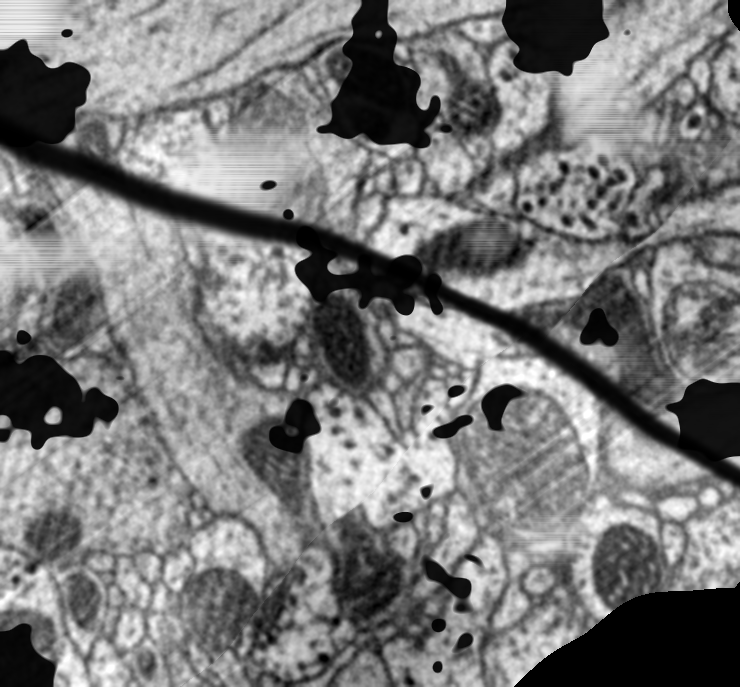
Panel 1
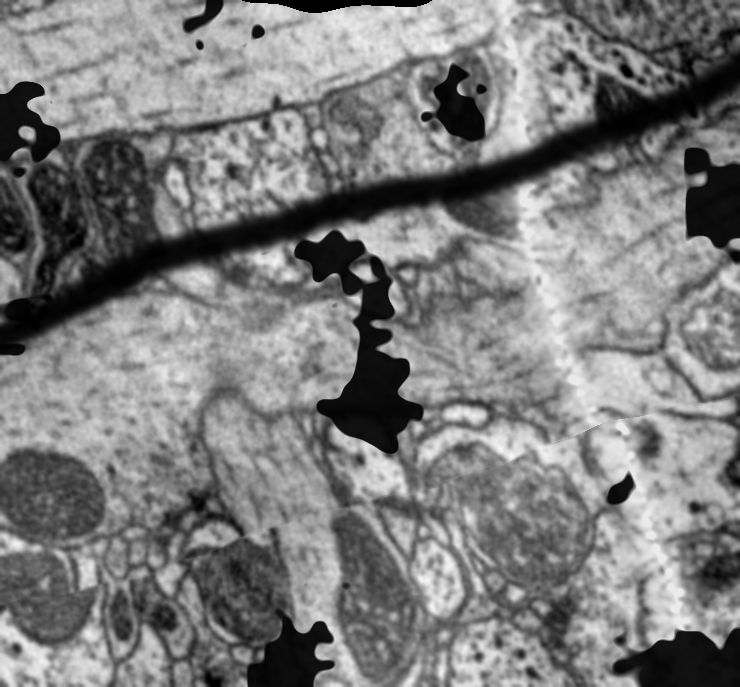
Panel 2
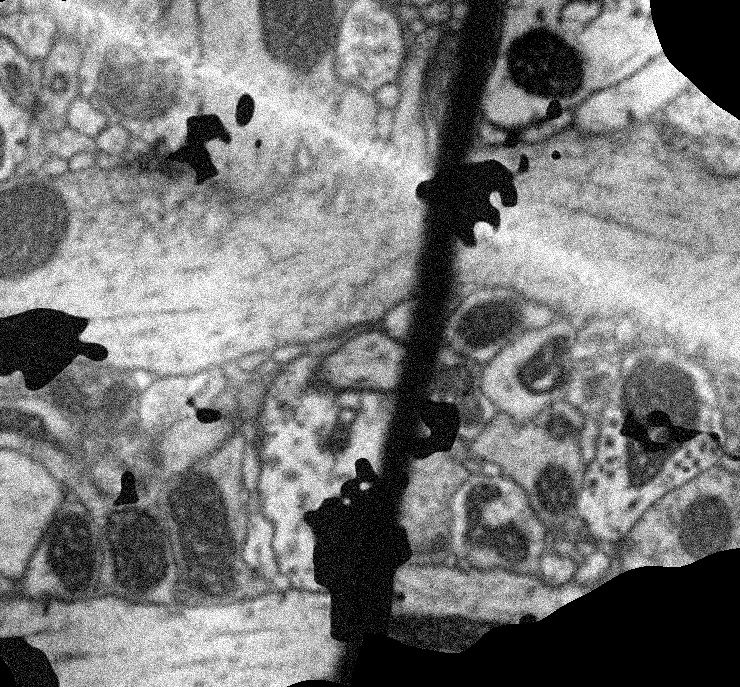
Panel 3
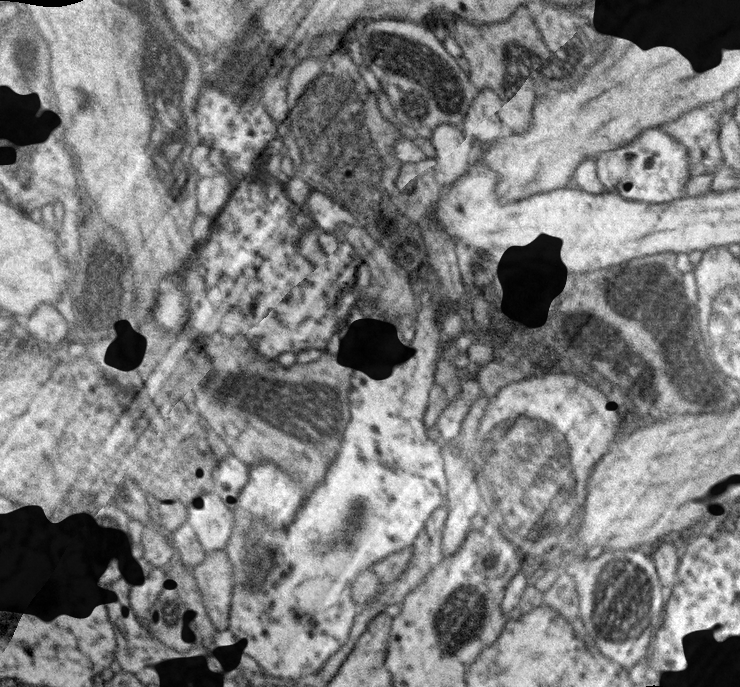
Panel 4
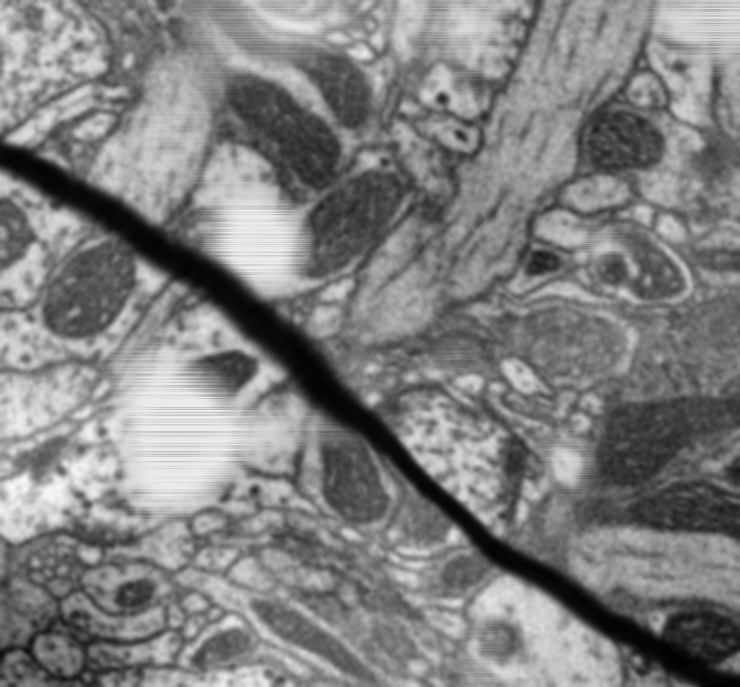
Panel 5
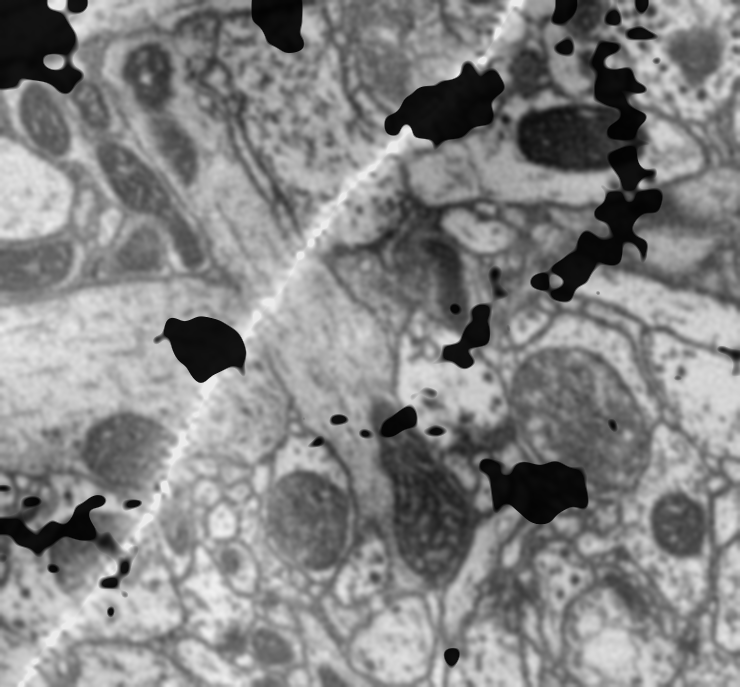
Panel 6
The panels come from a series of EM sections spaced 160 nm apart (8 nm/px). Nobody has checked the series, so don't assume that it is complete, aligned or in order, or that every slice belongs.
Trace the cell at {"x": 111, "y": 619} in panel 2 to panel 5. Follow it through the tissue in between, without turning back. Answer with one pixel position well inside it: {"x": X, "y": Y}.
{"x": 228, "y": 640}

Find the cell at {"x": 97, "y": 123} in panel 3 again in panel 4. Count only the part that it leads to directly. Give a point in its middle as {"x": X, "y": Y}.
{"x": 146, "y": 595}

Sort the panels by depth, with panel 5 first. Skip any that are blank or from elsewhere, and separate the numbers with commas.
5, 4, 1, 6, 2, 3

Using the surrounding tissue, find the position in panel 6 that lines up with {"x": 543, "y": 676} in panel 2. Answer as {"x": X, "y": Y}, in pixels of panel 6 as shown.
{"x": 606, "y": 586}

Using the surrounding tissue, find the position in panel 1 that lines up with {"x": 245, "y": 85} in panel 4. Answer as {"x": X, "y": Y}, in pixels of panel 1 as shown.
{"x": 183, "y": 126}

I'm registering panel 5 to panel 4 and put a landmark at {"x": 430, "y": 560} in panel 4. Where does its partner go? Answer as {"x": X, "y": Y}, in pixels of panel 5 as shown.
{"x": 157, "y": 305}

